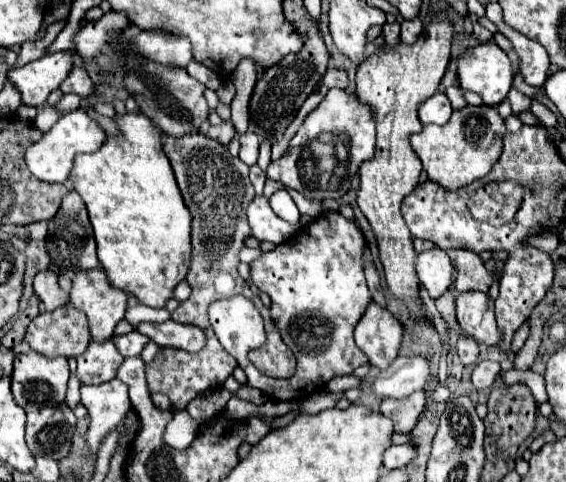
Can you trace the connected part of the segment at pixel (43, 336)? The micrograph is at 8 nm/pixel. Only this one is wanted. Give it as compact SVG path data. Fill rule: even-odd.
M62 306L54 312L38 314L30 322L24 340L34 352L56 358L82 354L92 338L88 334L84 314L80 314L80 310Z

